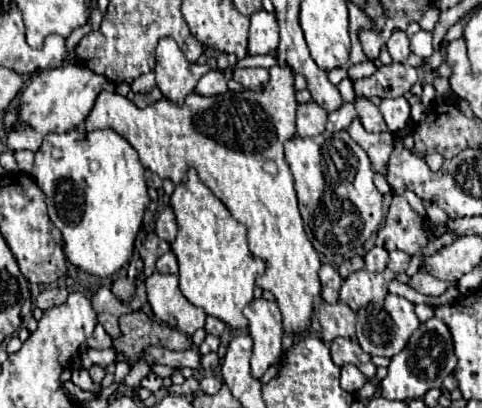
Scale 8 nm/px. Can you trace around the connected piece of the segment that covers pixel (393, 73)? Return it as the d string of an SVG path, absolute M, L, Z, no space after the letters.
M389 64L377 68L377 72L369 78L355 80L355 92L357 96L363 94L365 98L379 96L379 98L397 98L411 90L411 86L417 82L417 72L413 68L407 68L405 64Z

